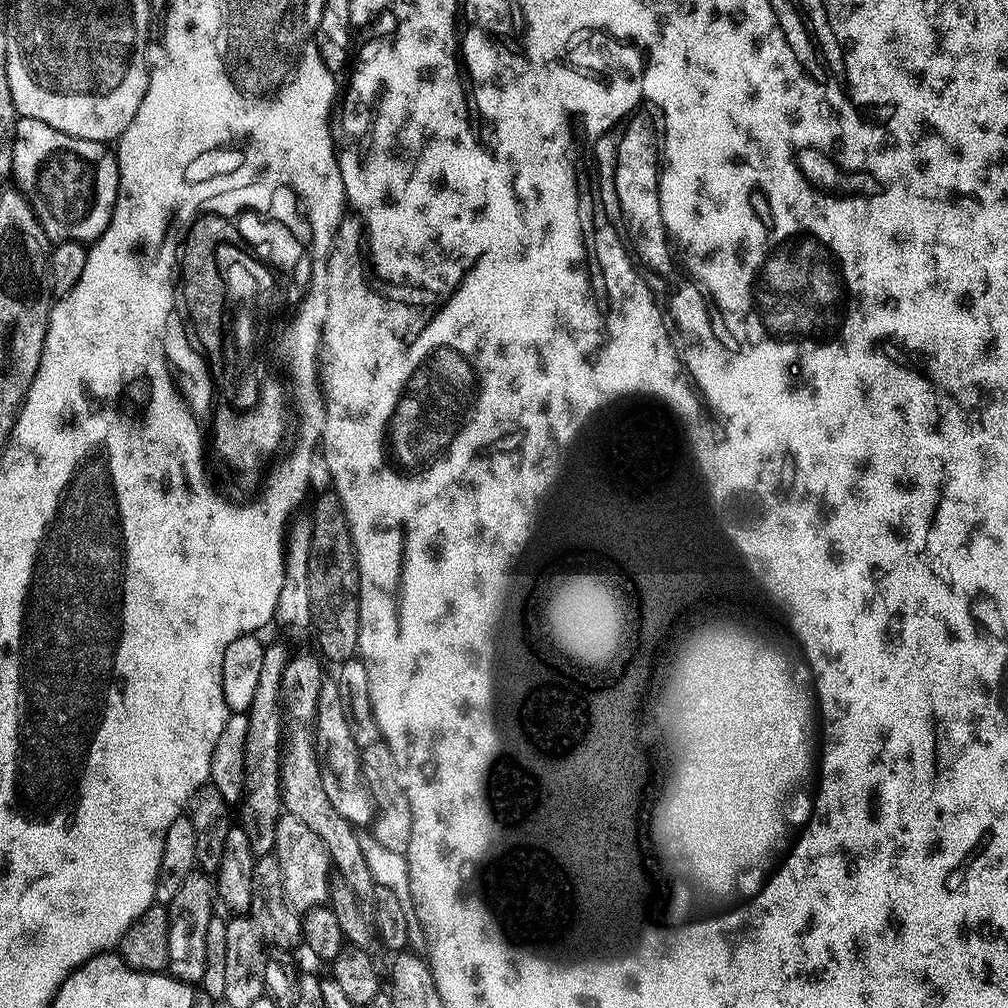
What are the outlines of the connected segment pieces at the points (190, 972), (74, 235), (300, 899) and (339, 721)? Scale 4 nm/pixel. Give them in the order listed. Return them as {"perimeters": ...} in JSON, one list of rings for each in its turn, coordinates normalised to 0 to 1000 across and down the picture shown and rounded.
{"perimeters":[[[[198,863],[190,864],[181,875],[177,887],[165,898],[169,915],[169,950],[166,967],[183,976],[197,977],[200,966],[204,966],[204,923],[208,920],[208,911],[212,908],[212,873]]],[[[20,117],[12,141],[12,175],[49,239],[93,240],[105,228],[119,176],[107,143],[73,137],[44,121]]],[[[279,809],[272,848],[276,851],[276,859],[280,863],[280,879],[286,896],[295,905],[303,907],[310,901],[320,901],[326,896],[331,862],[319,831],[315,831],[312,823],[307,823],[301,815],[296,815],[296,812]]],[[[322,677],[313,697],[312,725],[313,727],[313,749],[317,751],[317,767],[323,780],[323,792],[327,792],[327,800],[335,804],[335,808],[344,817],[358,819],[368,818],[371,813],[369,786],[364,777],[362,767],[357,767],[357,750],[359,743],[347,729],[347,720],[343,716],[343,706],[339,704],[337,692],[338,680]]]]}

